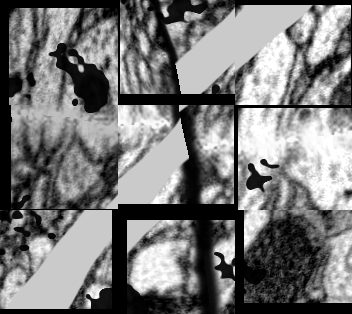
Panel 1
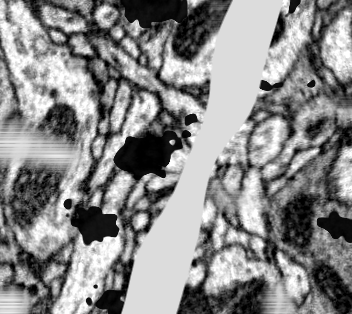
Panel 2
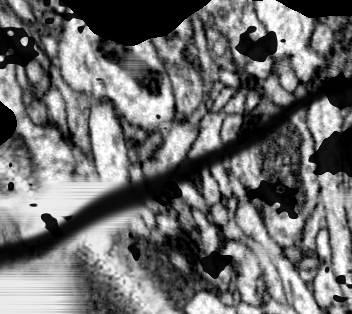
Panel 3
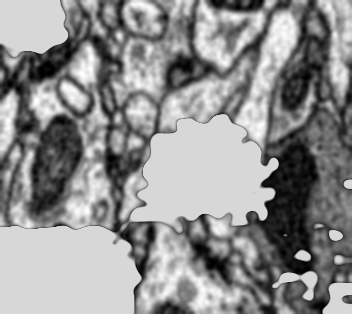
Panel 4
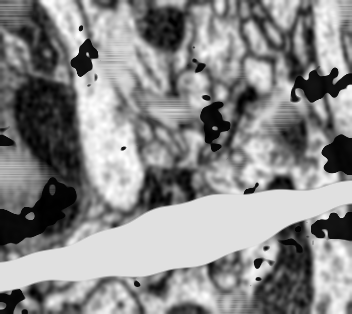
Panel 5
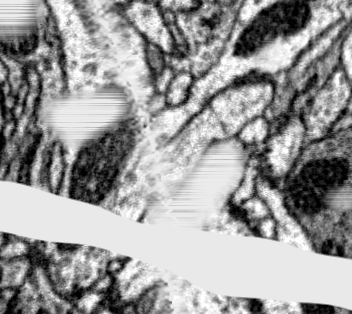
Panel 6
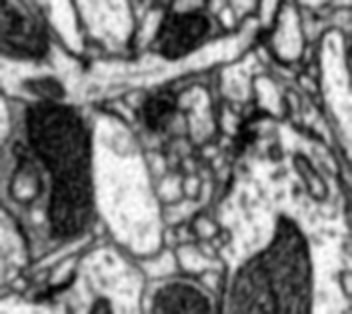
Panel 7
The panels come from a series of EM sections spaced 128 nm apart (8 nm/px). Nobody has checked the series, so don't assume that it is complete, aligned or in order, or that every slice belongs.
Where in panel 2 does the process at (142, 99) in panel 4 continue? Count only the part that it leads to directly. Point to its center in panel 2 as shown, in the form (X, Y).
(121, 106)

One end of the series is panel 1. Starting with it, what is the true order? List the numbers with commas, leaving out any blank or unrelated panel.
1, 3, 2, 6, 4, 5, 7

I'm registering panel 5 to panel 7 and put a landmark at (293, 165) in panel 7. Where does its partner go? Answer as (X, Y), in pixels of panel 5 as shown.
(289, 154)

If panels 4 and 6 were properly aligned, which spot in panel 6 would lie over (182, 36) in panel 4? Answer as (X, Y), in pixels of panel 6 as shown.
(233, 24)

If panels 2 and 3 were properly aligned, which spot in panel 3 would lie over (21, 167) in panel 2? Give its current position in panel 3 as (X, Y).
(308, 167)

